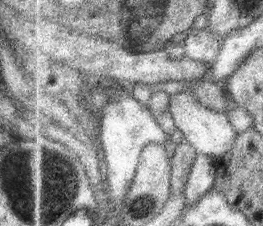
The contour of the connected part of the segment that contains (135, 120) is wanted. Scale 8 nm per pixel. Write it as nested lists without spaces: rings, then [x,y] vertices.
[[[120,86],[117,89],[104,90],[109,92],[111,100],[103,109],[103,126],[101,126],[106,164],[111,170],[111,194],[117,202],[117,208],[125,206],[125,200],[131,192],[131,186],[137,177],[144,151],[151,144],[167,145],[168,134],[161,128],[159,118],[153,114],[151,106],[139,102],[135,95],[131,96]]]

